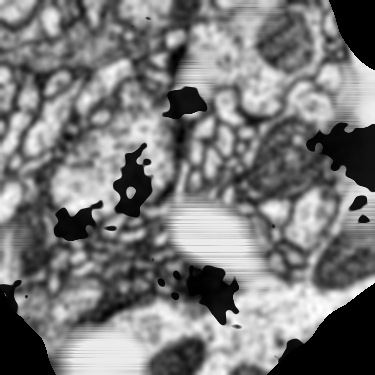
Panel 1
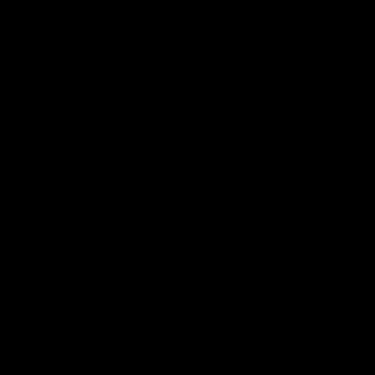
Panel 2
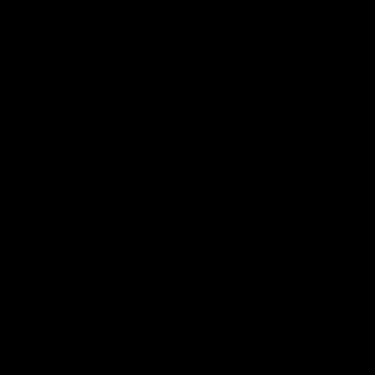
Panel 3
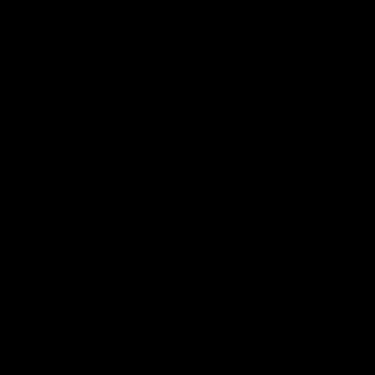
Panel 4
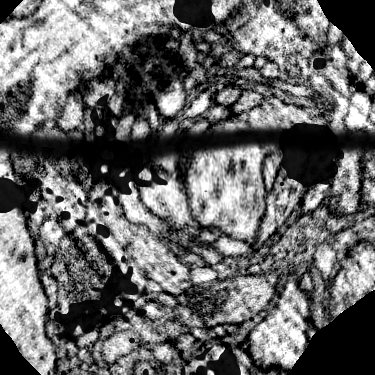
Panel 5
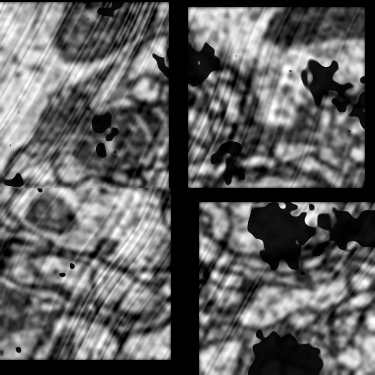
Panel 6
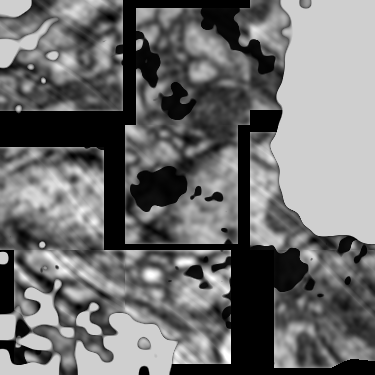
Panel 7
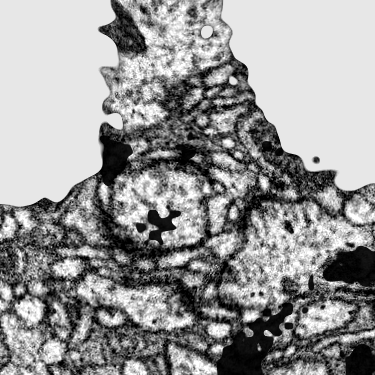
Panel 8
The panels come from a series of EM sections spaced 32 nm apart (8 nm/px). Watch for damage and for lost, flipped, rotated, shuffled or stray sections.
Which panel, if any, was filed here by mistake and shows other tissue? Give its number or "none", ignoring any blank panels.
none

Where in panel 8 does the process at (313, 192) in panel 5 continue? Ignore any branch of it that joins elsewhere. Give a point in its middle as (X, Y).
(109, 318)

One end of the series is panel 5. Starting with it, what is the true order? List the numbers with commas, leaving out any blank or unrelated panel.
5, 1, 7, 6, 8

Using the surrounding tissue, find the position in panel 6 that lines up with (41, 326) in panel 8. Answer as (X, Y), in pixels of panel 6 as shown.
(366, 332)

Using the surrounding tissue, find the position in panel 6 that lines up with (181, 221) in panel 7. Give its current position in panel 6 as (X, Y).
(153, 234)

